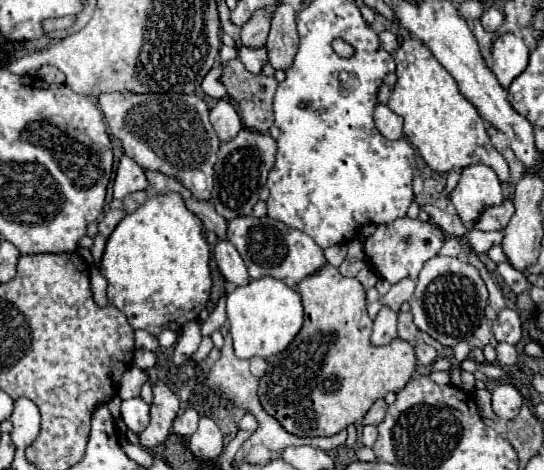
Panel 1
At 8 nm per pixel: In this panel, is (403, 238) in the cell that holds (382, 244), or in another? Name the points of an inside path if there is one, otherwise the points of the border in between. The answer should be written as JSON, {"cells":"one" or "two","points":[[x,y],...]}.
{"cells":"one","points":[[393,242]]}

